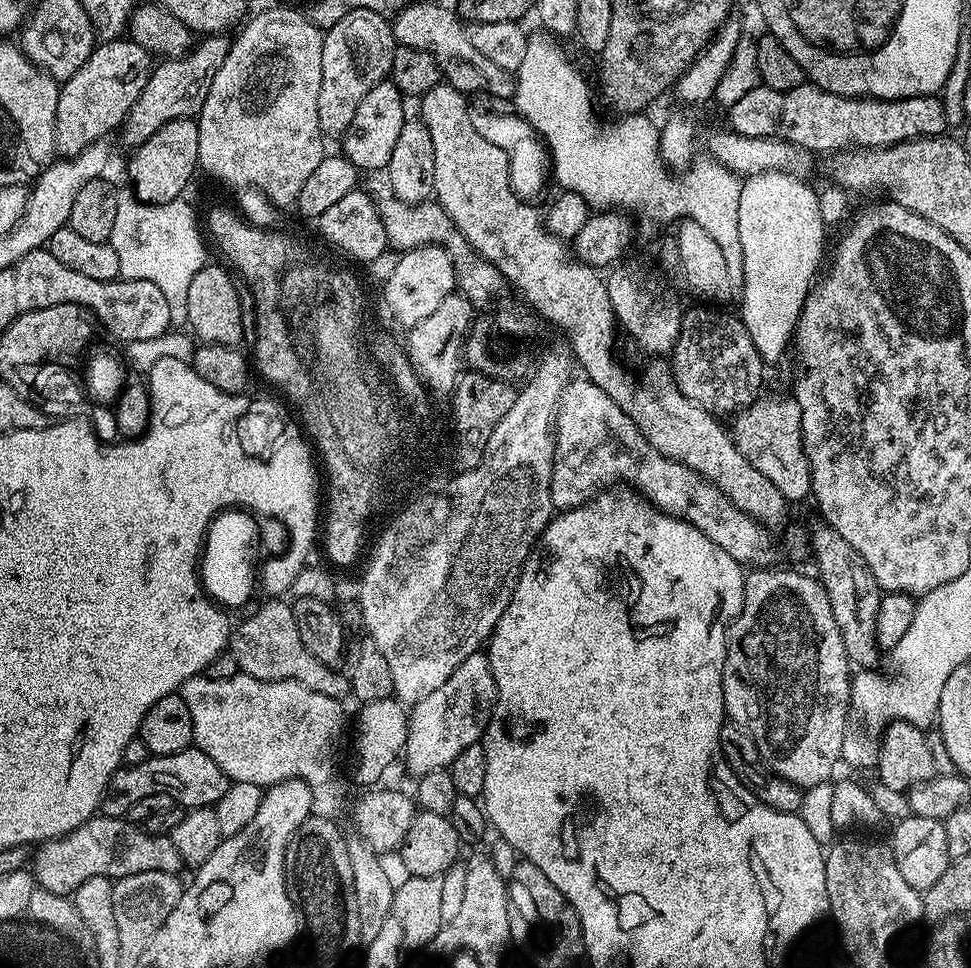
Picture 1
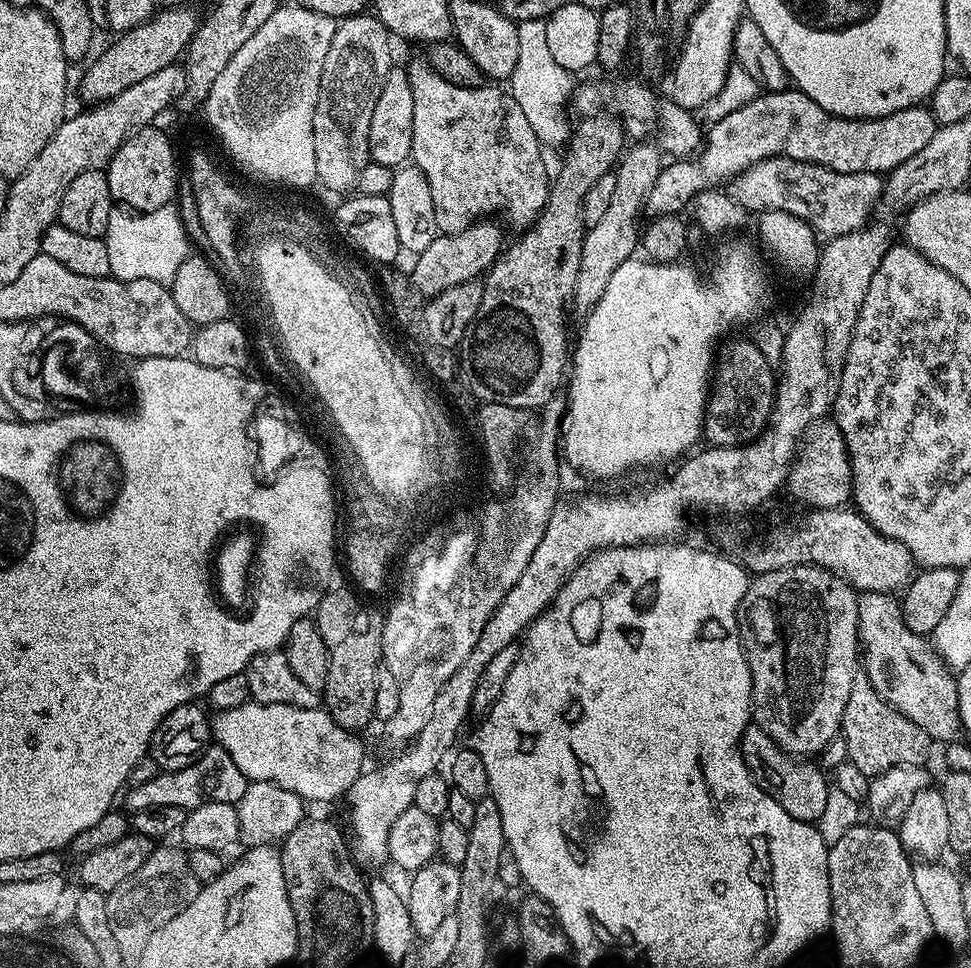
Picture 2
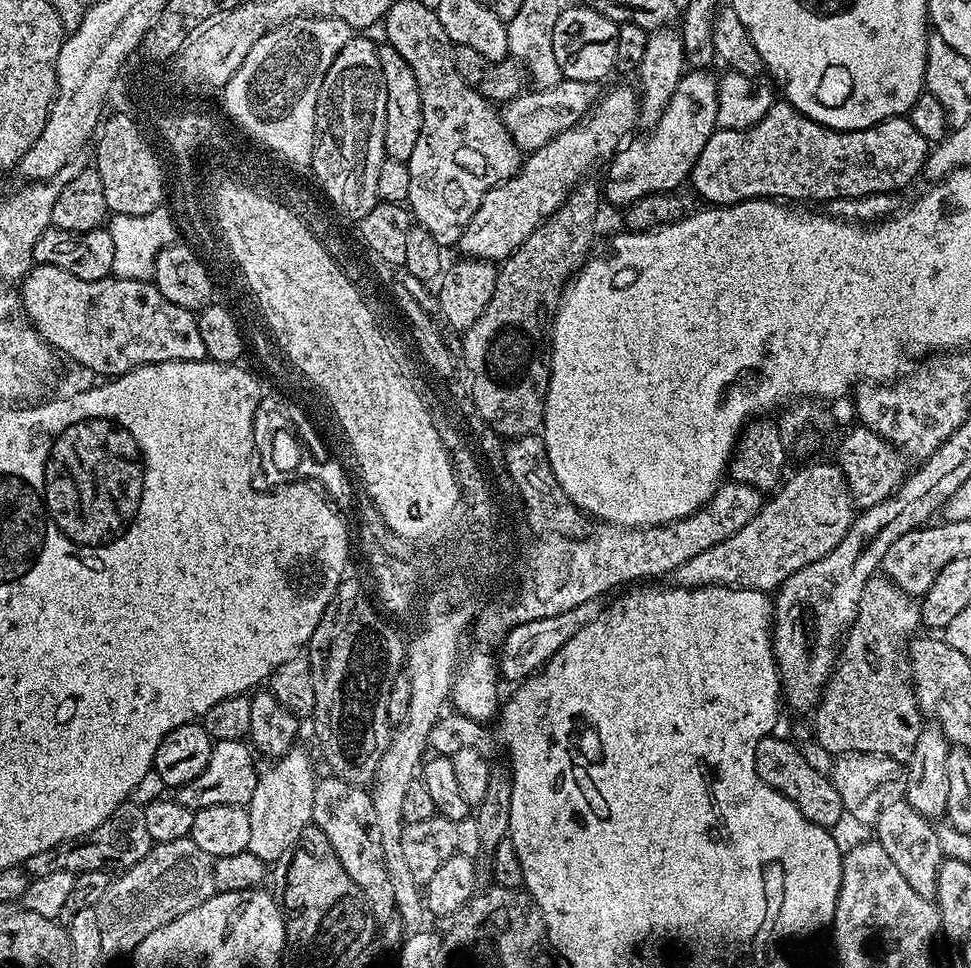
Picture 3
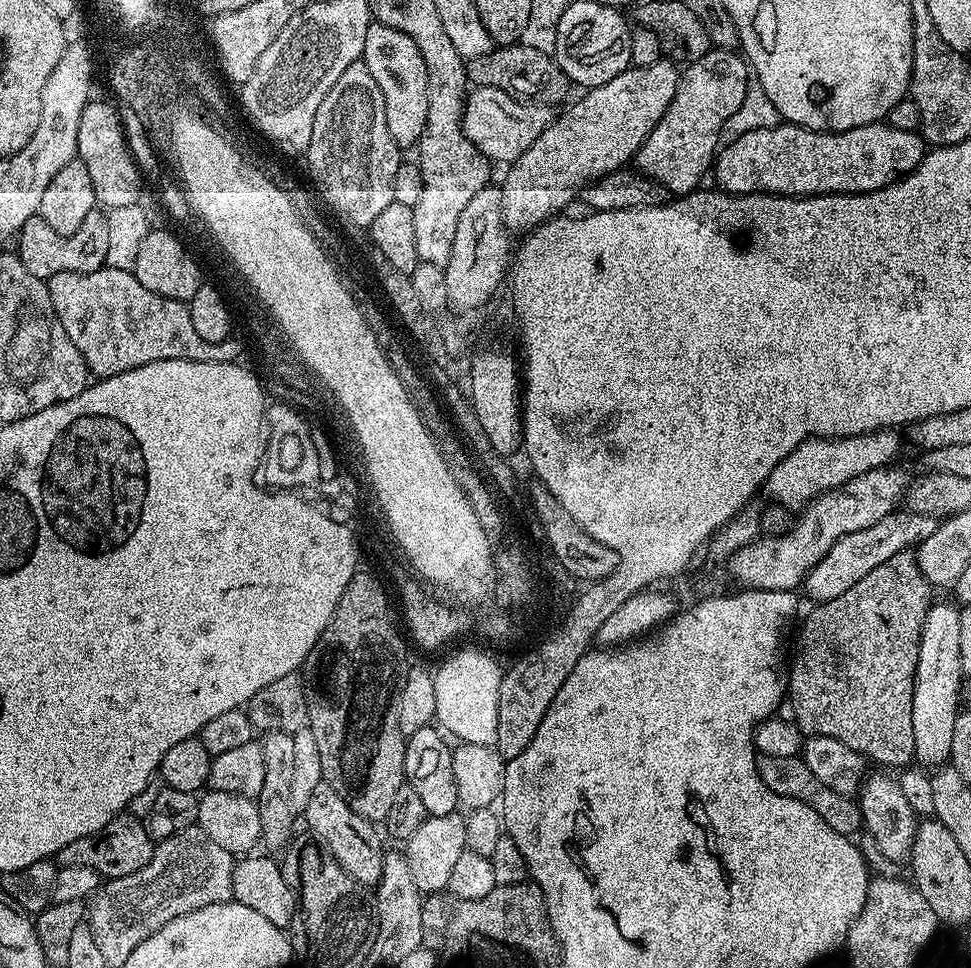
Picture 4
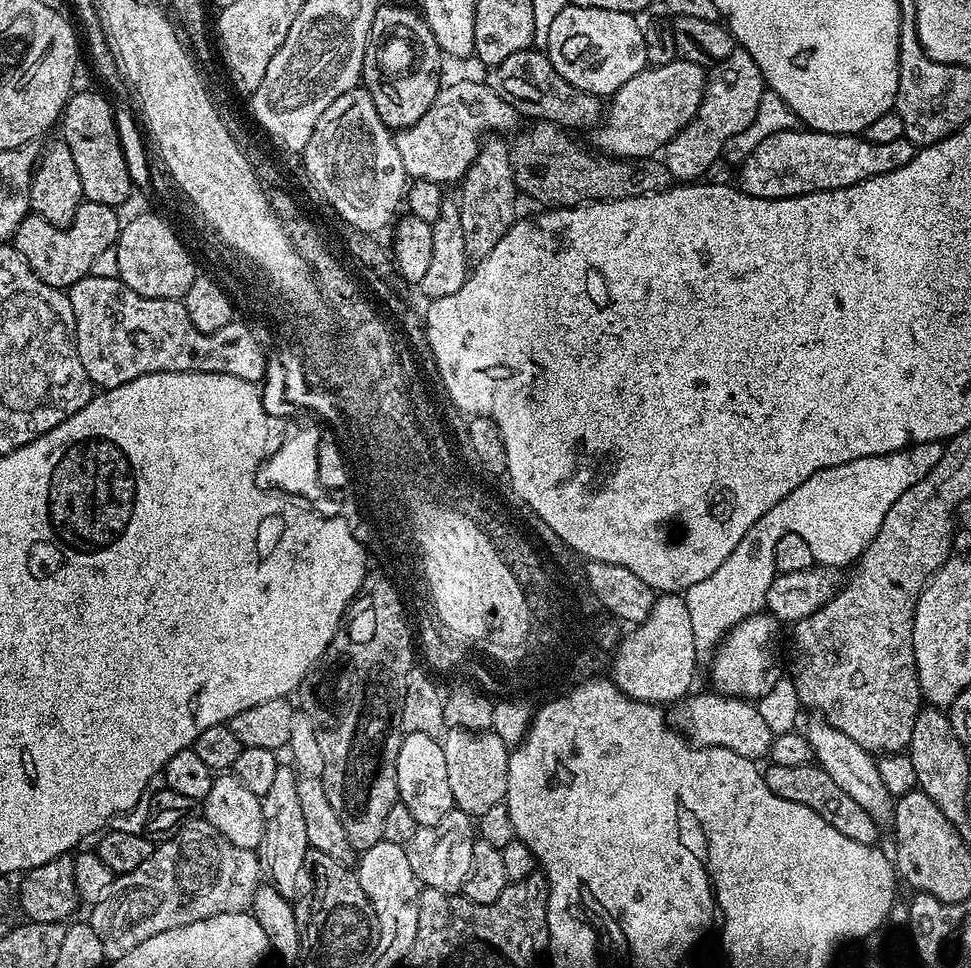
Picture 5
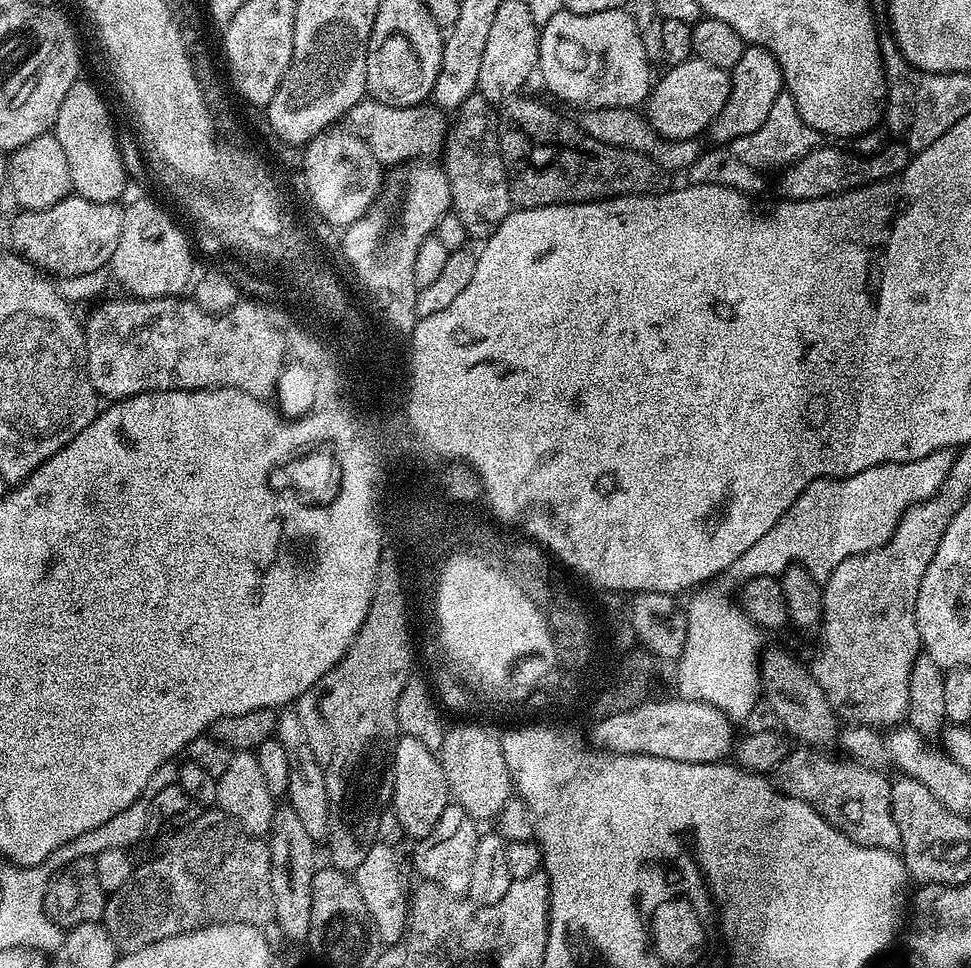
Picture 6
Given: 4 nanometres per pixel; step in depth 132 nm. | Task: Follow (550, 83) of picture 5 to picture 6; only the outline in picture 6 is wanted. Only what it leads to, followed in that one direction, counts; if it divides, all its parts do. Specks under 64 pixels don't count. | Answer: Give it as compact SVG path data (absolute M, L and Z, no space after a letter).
M594 108L579 113L579 131L590 138L598 138L598 142L606 142L606 146L618 146L626 150L634 150L662 166L670 174L683 173L689 169L702 153L701 141L695 140L667 140L648 121L647 115L636 108Z

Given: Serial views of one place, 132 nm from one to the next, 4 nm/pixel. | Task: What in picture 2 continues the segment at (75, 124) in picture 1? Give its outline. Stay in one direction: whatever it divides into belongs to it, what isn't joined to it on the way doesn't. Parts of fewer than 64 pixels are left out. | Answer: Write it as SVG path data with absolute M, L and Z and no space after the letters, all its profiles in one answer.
M168 8L165 12L157 11L147 24L115 37L116 41L89 66L80 80L80 96L88 102L103 102L112 96L130 90L134 82L158 74L158 70L173 67L176 59L185 55L188 43L196 33L198 15L192 8Z

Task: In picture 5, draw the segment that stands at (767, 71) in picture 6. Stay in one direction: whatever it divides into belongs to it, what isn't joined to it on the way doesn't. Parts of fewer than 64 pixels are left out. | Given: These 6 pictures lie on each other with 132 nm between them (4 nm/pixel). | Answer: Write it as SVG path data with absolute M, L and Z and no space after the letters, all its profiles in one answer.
M739 46L733 47L730 58L711 65L704 85L704 97L698 114L662 150L664 165L670 170L673 181L696 182L712 163L721 159L728 138L741 134L754 120L758 104L766 89L758 62Z

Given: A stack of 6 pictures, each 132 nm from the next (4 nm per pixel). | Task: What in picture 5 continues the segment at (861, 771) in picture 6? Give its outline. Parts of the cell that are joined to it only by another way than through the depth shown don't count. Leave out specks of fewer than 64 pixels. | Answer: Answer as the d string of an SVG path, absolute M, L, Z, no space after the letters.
M809 762L802 766L778 766L769 763L767 767L763 769L764 781L766 786L770 786L770 790L774 790L774 794L778 794L778 798L810 806L814 814L822 814L822 818L826 818L826 822L830 822L834 830L846 834L846 838L854 838L854 842L876 844L879 841L881 825L876 824L874 818L870 818L870 814L866 814L866 810L862 810L862 806L858 806L854 798L850 798L850 794L845 794L836 785L834 778L830 778L830 774L826 774L826 770L822 770L819 764Z

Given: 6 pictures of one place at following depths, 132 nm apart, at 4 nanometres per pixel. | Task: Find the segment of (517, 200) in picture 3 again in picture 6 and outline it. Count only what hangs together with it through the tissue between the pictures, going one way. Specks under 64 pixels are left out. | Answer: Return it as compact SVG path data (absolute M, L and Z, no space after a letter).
M695 58L673 64L667 70L669 72L661 80L659 77L655 81L646 101L648 121L667 140L695 140L707 133L714 118L718 118L722 106L726 106L726 98L732 89L732 77L725 69L710 66L710 62Z

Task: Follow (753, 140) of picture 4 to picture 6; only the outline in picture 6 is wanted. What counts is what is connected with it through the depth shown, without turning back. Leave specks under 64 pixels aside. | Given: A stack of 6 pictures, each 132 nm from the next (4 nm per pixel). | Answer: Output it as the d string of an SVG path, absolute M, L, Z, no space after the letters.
M890 142L881 152L867 158L848 150L843 152L840 148L819 146L783 169L779 195L785 200L817 200L823 196L834 196L869 181L888 180L906 170L909 159L909 149L899 142Z

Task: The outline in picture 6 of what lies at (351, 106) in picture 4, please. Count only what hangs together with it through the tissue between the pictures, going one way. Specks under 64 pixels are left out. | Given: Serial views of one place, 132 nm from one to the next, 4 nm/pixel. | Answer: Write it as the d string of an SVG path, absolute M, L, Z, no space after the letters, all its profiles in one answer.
M336 126L327 132L322 132L308 143L311 152L308 153L308 180L311 181L312 192L315 193L315 205L320 215L333 226L347 226L368 213L368 207L376 201L377 194L384 183L385 169L370 150L370 146L361 136L344 126Z

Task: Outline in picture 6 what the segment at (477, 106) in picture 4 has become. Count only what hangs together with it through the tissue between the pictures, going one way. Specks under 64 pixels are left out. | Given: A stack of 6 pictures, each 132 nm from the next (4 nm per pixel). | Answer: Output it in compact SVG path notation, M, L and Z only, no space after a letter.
M365 98L348 112L346 120L351 131L368 143L381 166L407 164L409 160L432 158L443 149L450 127L443 111L435 106L399 108Z

